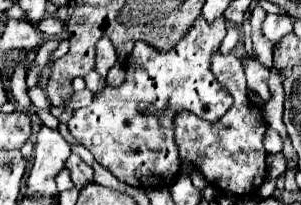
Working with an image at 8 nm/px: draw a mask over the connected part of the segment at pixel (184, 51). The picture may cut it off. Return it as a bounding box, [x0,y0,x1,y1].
[67,17,233,189]

